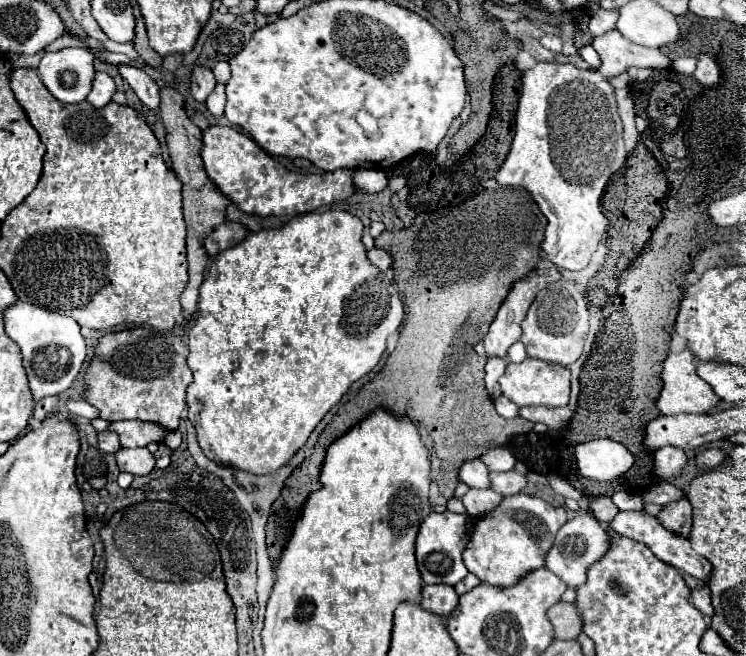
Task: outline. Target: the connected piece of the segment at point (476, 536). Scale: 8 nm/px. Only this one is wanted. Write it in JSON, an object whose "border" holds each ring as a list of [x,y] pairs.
{"border":[[[524,493],[506,497],[494,511],[476,519],[472,539],[464,553],[464,563],[480,581],[498,587],[510,587],[536,567],[544,567],[548,549],[554,543],[558,529],[566,523],[566,511]]]}

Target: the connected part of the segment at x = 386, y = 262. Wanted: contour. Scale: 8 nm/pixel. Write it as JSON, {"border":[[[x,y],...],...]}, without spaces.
{"border":[[[374,247],[374,249],[368,251],[368,259],[370,259],[378,269],[382,269],[382,271],[388,271],[388,269],[392,267],[392,263],[394,263],[392,255],[390,255],[388,251],[384,251],[384,249],[378,249],[378,247]]]}

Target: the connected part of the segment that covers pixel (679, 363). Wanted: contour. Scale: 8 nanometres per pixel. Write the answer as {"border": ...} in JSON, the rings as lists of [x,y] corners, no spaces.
{"border":[[[688,349],[680,351],[680,353],[670,353],[664,359],[662,381],[664,381],[664,387],[662,387],[658,403],[656,403],[658,411],[662,415],[678,415],[678,413],[700,413],[700,415],[706,415],[720,401],[716,397],[716,393],[712,391],[712,387],[704,379],[698,377],[696,367],[694,367],[694,355]]]}

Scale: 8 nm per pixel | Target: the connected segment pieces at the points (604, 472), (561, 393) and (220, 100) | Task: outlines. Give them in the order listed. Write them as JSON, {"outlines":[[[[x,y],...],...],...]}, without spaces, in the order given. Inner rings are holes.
{"outlines":[[[[594,439],[578,445],[576,459],[580,473],[600,482],[623,476],[634,463],[628,449],[610,439]]],[[[526,357],[522,363],[514,365],[508,363],[504,375],[500,377],[500,389],[502,395],[506,395],[510,401],[514,401],[518,407],[524,405],[544,405],[544,407],[564,407],[568,405],[570,395],[570,371],[556,363],[536,361]]],[[[216,85],[216,89],[208,95],[206,99],[206,107],[214,117],[222,117],[224,115],[224,103],[226,103],[226,95],[224,95],[224,85]]]]}

